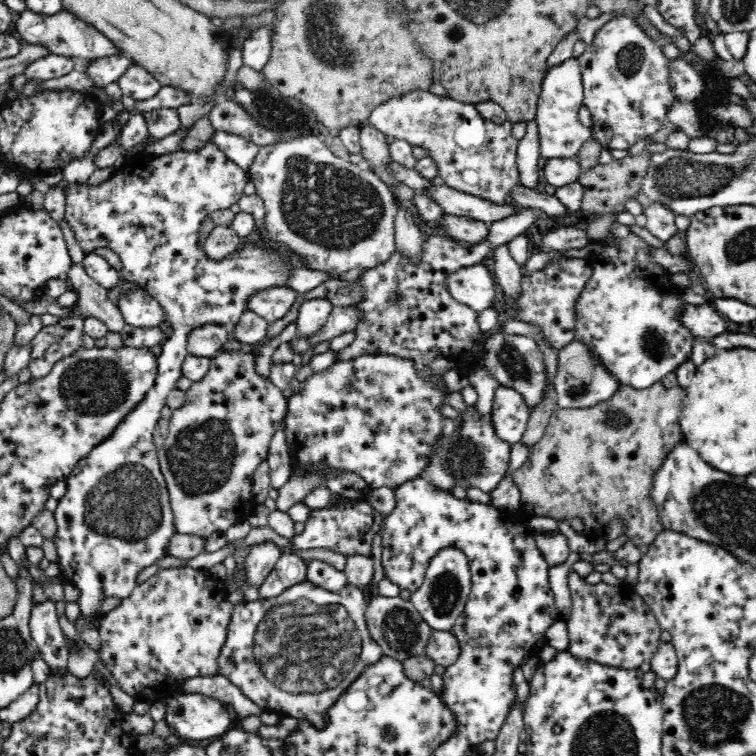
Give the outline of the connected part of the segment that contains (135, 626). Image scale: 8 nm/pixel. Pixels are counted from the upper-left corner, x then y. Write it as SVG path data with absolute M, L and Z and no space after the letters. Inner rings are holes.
M189 566L159 569L98 620L100 650L97 653L103 663L101 669L111 674L126 694L135 698L136 694L146 696L144 692L148 690L164 688L166 682L172 680L217 675L218 656L226 642L234 605L228 602L228 606L214 606L214 602L210 602L214 590L216 586L206 572L202 574Z

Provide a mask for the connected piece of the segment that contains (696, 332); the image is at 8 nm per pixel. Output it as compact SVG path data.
M710 302L702 305L685 304L680 321L682 327L690 329L690 333L695 338L706 337L707 339L728 332L728 324L734 324L718 315Z

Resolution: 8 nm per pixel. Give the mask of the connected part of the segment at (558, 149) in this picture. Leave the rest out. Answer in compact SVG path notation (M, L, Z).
M571 57L557 66L550 67L541 85L534 118L540 135L540 156L546 159L576 157L582 144L591 138L591 127L578 121L578 109L583 105L584 96L578 60Z

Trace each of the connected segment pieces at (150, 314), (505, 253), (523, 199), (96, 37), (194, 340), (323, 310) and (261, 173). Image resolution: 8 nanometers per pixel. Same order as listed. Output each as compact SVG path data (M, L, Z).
M134 290L120 294L116 302L126 324L136 328L152 329L166 325L166 312L158 301L148 295L146 290Z
M507 244L497 246L494 250L494 279L502 287L504 295L509 300L520 298L520 282L524 278L524 271L514 261Z
M518 184L510 193L512 193L512 199L518 203L519 207L530 207L536 210L537 213L558 216L558 214L566 214L566 212L569 212L564 206L564 203L556 198L556 195L540 193L523 184Z
M26 10L15 16L13 33L20 38L22 44L28 43L47 48L54 55L72 57L76 61L96 61L106 56L124 54L94 26L76 18L73 12L60 11L54 16L42 16Z
M206 324L194 328L187 339L185 353L211 359L223 350L230 329L224 325Z
M324 298L306 300L298 308L298 318L295 321L298 337L310 339L315 336L327 324L333 307L332 303Z
M298 136L288 141L260 146L256 160L247 170L255 193L263 200L264 226L273 240L290 248L304 260L304 268L342 278L354 268L368 270L385 264L396 251L394 193L374 171L336 157L321 136Z

